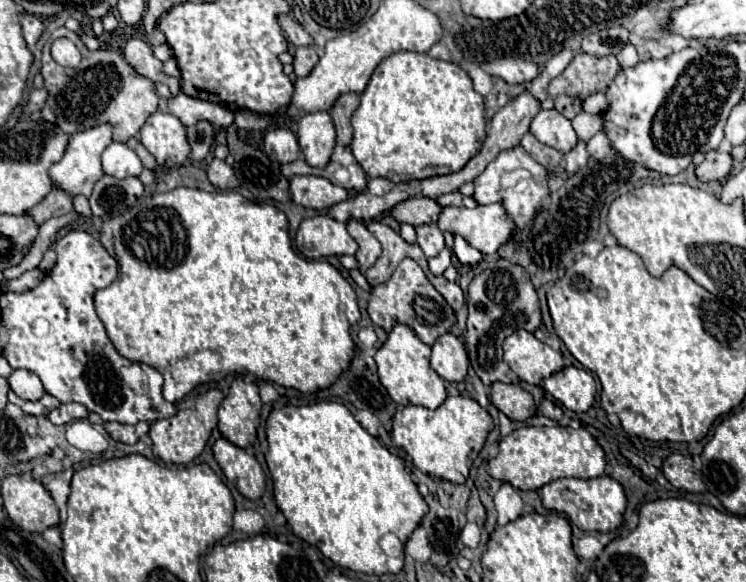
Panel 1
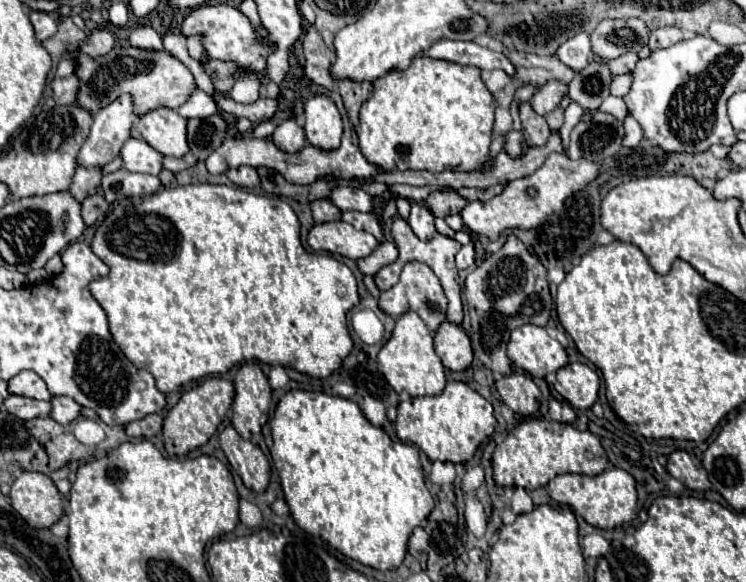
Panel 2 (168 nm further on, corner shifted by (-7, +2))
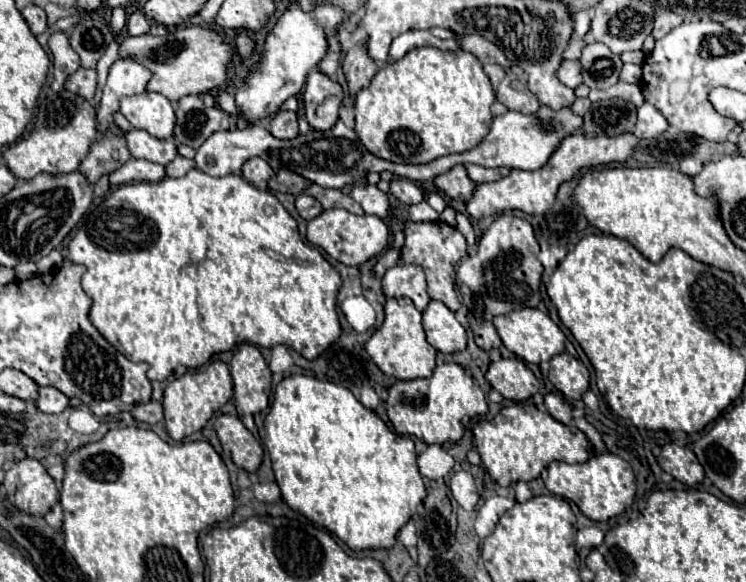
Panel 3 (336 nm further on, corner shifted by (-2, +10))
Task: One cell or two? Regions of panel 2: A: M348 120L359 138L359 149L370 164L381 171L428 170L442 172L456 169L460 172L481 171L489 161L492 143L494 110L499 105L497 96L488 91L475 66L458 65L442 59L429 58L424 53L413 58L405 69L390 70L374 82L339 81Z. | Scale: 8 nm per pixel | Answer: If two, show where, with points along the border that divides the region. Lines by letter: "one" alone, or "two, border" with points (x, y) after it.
A: two, border (371, 82), (371, 94), (359, 107), (358, 125), (355, 130)

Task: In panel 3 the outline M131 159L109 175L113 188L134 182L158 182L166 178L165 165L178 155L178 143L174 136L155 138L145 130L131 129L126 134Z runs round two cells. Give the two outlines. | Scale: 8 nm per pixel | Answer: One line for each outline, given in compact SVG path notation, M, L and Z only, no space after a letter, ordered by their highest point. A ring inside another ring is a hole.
M131 129L126 134L126 140L133 158L167 165L175 160L178 155L178 143L174 136L159 139L145 132L145 130Z
M139 158L129 159L121 169L114 170L109 175L109 183L113 188L122 184L134 182L158 182L166 178L164 164L156 164Z

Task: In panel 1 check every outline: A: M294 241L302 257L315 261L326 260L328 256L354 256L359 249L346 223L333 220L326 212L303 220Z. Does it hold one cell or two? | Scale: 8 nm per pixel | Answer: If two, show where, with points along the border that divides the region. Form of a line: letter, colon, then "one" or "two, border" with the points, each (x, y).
A: one

